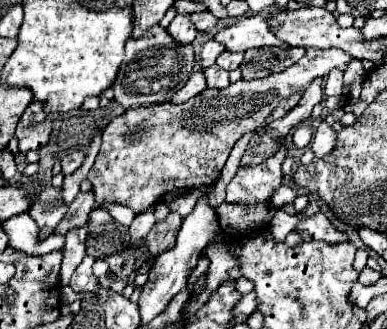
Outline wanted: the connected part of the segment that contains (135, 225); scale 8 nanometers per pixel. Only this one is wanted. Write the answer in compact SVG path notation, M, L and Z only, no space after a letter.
M154 207L148 209L146 213L140 213L134 217L132 225L128 227L130 235L132 235L132 241L138 241L138 239L144 239L144 235L148 235L148 231L154 227L156 219L154 219Z

